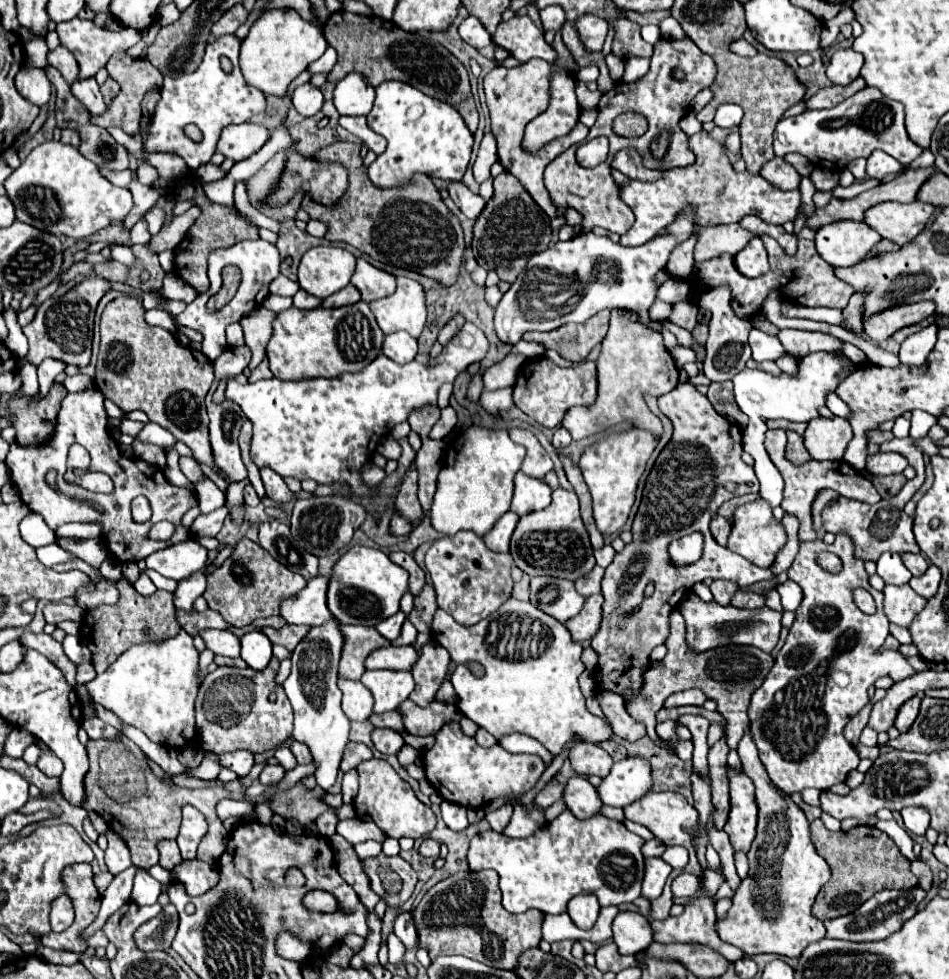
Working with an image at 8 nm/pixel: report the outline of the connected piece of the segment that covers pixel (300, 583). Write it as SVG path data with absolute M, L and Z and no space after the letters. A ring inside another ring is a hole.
M241 538L235 546L231 556L207 576L207 590L205 600L209 608L223 614L223 618L237 626L249 626L255 618L267 618L279 614L281 600L297 594L305 588L305 578L301 574L291 572L287 566L277 562L269 552L265 552L257 542L251 542L249 538Z

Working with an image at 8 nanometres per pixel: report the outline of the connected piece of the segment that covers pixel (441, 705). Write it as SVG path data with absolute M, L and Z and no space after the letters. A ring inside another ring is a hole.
M405 700L399 708L407 732L415 736L437 734L437 730L445 722L459 722L463 716L455 704L445 704L445 702L431 702L427 708L421 708L411 700Z

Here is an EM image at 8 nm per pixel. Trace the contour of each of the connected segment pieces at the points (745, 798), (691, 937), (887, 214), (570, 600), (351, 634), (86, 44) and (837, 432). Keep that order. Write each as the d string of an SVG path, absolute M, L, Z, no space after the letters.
M727 766L727 774L731 782L731 812L723 830L729 834L735 852L747 852L753 844L757 826L753 780L745 774L745 770L735 770L731 766Z
M703 886L699 888L699 892L693 896L693 902L685 906L683 914L677 918L665 918L665 920L653 920L651 928L655 934L655 940L661 944L671 944L671 942L689 942L689 944L703 944L709 946L711 950L717 950L723 954L723 958L727 958L729 962L735 962L743 956L743 952L727 942L721 942L721 938L717 938L717 930L715 930L715 906L711 896L703 894Z
M881 202L877 206L871 206L865 212L863 220L883 238L889 238L903 246L925 228L933 210L933 206L923 202Z
M551 576L531 578L531 604L559 622L573 618L583 608L583 602L585 598L577 594L571 580Z
M341 624L341 630L345 634L345 646L341 654L339 674L341 678L347 680L359 680L361 674L365 672L365 658L377 648L391 646L391 642L383 638L375 628L367 628L367 626Z
M73 18L73 20L57 24L57 34L59 34L61 46L65 46L77 58L77 62L79 62L79 78L95 76L97 70L101 66L105 66L113 54L125 52L129 46L135 46L141 40L141 32L137 32L137 30L123 28L119 32L111 32L111 30L95 26L93 20L81 20L81 18Z
M815 418L803 434L805 448L815 460L843 460L853 440L853 428L845 418Z

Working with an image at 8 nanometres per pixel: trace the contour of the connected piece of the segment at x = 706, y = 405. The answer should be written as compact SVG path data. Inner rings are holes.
M679 384L669 394L659 396L659 410L671 420L673 436L645 480L643 500L631 528L633 540L625 544L605 568L601 582L605 596L603 622L591 640L591 646L599 652L595 670L599 690L617 692L621 696L625 688L637 690L641 686L641 676L649 668L651 650L667 638L669 612L697 582L719 578L735 582L739 588L747 588L755 582L773 578L769 570L759 568L721 546L709 530L709 522L723 502L759 490L753 466L741 460L741 428L717 414L707 396L699 394L691 384ZM691 532L705 534L703 556L693 564L677 566L671 562L669 544ZM649 582L653 584L653 594L647 596L645 588Z

